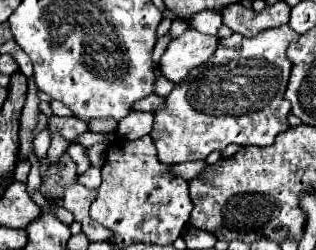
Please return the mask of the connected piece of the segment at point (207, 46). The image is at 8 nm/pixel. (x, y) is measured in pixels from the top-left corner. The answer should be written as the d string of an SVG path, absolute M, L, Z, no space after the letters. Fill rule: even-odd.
M187 28L179 38L171 40L161 56L159 70L169 82L181 82L193 68L211 58L217 48L217 38L201 34L195 28Z

